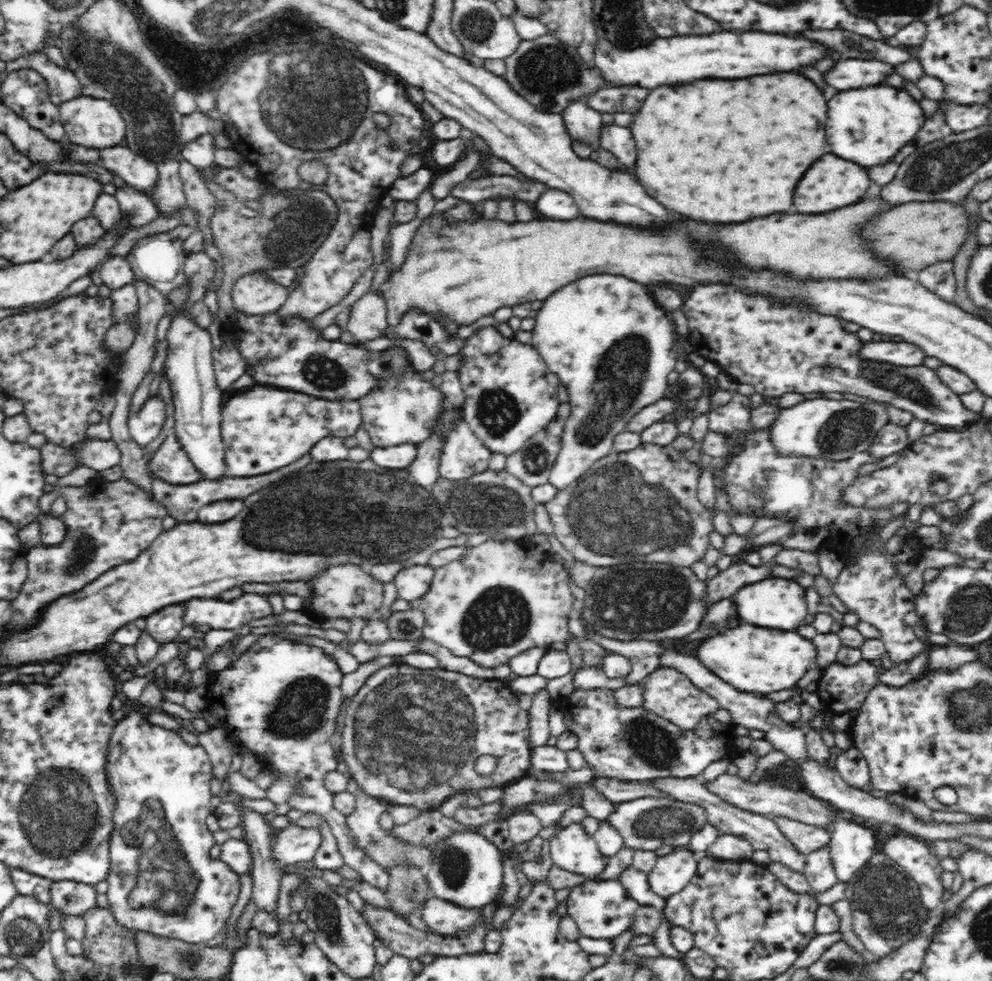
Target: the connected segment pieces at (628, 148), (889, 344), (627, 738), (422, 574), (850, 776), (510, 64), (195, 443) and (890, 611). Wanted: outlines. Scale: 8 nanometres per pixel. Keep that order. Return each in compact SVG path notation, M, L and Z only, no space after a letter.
M603 126L600 128L600 147L612 152L617 160L621 162L621 167L634 168L634 138L630 128L624 126Z
M899 339L890 341L868 341L860 347L862 359L874 360L880 363L894 365L924 365L923 359L926 357L922 350L914 344L904 342Z
M574 689L572 694L554 701L554 706L564 715L567 730L578 738L577 749L582 754L588 754L588 756L584 756L584 760L586 760L588 768L594 770L596 777L616 778L621 781L699 777L712 762L733 761L738 754L738 748L736 748L738 734L734 732L734 724L722 724L712 715L695 729L681 729L678 725L668 721L666 717L657 716L642 706L640 708L620 706L614 698L614 689Z
M420 564L400 570L393 580L398 589L398 598L411 603L422 598L430 590L434 570L432 566Z
M851 746L849 749L838 750L834 754L832 766L838 774L852 787L865 789L869 784L869 766L862 753Z
M544 35L534 40L519 42L519 47L505 58L508 85L519 95L529 101L539 112L562 114L572 100L586 99L591 94L608 87L602 84L600 72L589 68L578 55L576 46Z
M174 312L174 320L168 328L168 356L164 362L164 370L166 370L165 378L172 384L172 400L174 400L174 427L179 444L186 452L190 462L194 465L196 470L199 470L201 477L206 480L218 480L224 476L226 472L226 464L224 464L224 448L222 448L221 439L221 412L222 404L222 390L218 386L214 366L212 366L212 337L210 332L200 328L192 318L190 312Z
M914 533L902 542L901 547L900 552L888 556L884 554L886 542L874 544L868 552L860 554L860 558L856 558L854 564L846 564L836 584L833 584L833 593L848 608L848 611L858 616L860 621L870 623L880 631L881 642L894 664L914 658L928 646L916 637L913 628L919 620L917 604L914 602L916 596L904 584L904 578L896 572L898 562L912 563L918 560L923 553L923 548Z

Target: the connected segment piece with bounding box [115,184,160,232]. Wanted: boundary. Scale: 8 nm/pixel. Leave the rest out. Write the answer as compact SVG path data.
M127 184L122 188L117 188L115 197L119 202L122 213L126 213L126 216L130 217L131 232L138 230L140 226L150 224L160 215L156 203L132 185Z

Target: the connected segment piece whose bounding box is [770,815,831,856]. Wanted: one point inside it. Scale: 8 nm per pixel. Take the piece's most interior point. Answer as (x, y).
(806, 838)

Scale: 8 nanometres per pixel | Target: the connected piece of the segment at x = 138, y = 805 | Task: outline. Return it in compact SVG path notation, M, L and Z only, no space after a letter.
M130 712L128 716L124 716L118 724L116 724L116 728L111 732L110 742L107 744L107 753L106 753L106 764L105 764L105 780L107 786L109 786L109 790L111 794L114 796L114 808L113 808L113 821L114 828L110 835L110 850L109 850L109 861L110 868L107 872L106 882L108 882L107 887L107 899L108 899L108 909L111 914L114 915L115 922L120 926L125 927L126 929L134 929L134 930L142 930L146 932L150 932L154 935L158 935L160 937L166 938L175 938L178 940L182 940L184 942L190 944L203 944L206 940L212 940L216 934L223 928L224 923L228 920L230 916L230 911L234 908L234 904L236 904L236 900L238 900L238 894L240 894L240 875L241 873L234 872L234 869L230 867L229 864L222 862L222 864L214 864L214 860L210 858L210 848L212 848L212 844L215 844L214 836L212 835L212 831L208 828L206 824L206 818L210 813L210 802L212 802L212 794L210 793L210 779L212 778L212 763L207 755L207 752L198 744L193 746L191 742L186 742L182 738L180 738L180 734L178 732L172 732L172 730L166 730L166 728L162 728L162 726L154 726L154 724L150 724L148 720L146 720L146 716L142 716L142 712Z

